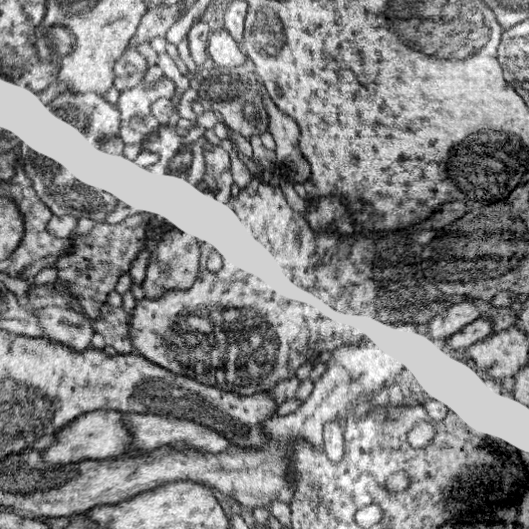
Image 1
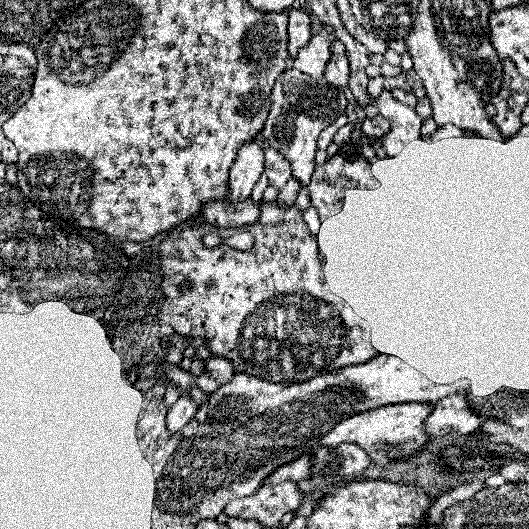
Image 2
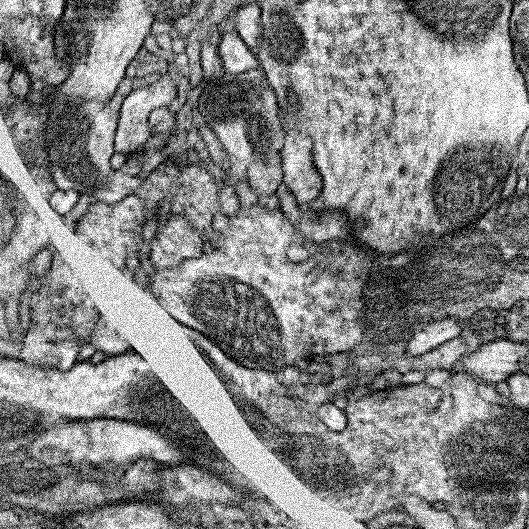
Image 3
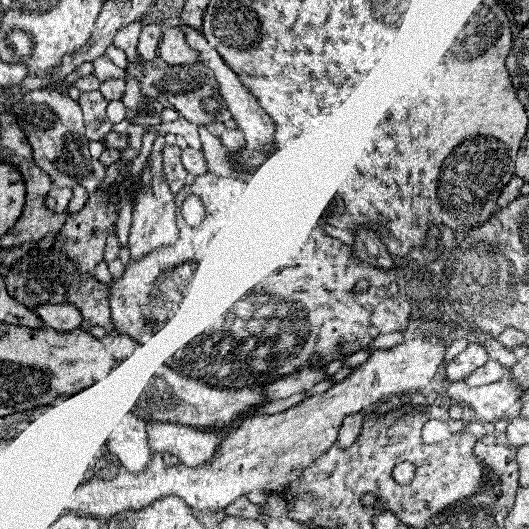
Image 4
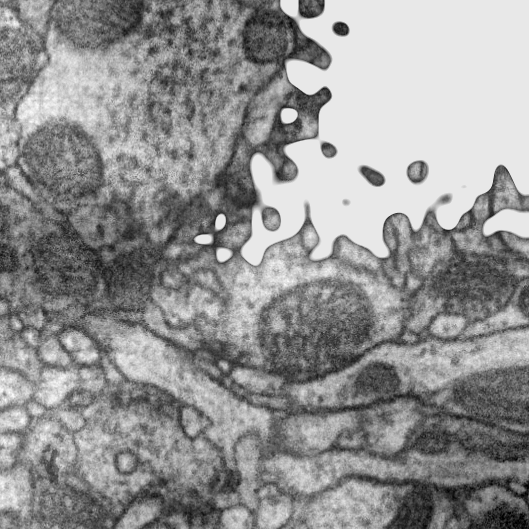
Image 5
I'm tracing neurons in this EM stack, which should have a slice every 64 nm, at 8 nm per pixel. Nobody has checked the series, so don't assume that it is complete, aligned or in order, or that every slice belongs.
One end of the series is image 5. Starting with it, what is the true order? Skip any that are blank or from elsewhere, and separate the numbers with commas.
5, 4, 1, 3, 2

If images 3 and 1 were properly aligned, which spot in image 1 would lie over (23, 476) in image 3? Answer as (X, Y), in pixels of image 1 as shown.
(26, 478)

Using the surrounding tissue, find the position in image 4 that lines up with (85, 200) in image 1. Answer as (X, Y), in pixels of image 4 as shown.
(77, 168)

